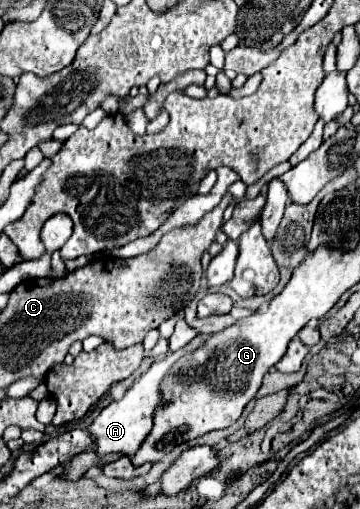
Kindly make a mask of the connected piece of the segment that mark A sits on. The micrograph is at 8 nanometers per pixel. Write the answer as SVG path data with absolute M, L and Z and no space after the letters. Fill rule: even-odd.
M199 335L185 349L169 353L169 357L163 359L163 361L155 361L151 365L151 369L139 381L133 383L133 387L123 395L123 399L109 403L101 411L101 415L87 427L89 435L95 439L95 453L97 455L109 455L109 453L121 453L125 457L133 457L135 455L135 451L139 449L139 445L143 443L143 439L147 437L147 433L153 427L153 411L155 411L155 405L161 401L161 395L159 395L159 383L161 383L161 379L167 375L169 367L179 357L183 357L185 353L195 351L197 347L201 347L205 343L205 339L207 339L207 335Z

